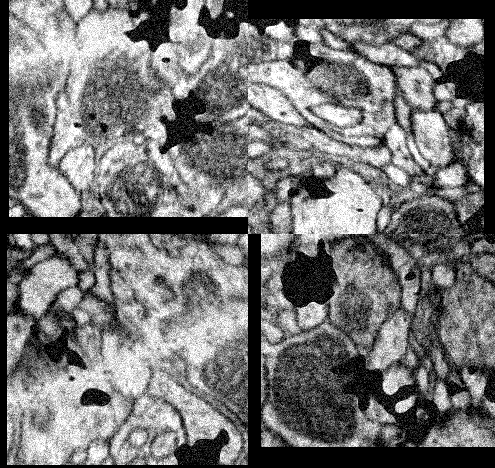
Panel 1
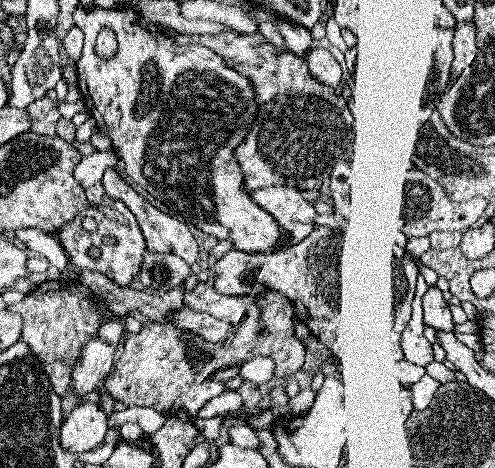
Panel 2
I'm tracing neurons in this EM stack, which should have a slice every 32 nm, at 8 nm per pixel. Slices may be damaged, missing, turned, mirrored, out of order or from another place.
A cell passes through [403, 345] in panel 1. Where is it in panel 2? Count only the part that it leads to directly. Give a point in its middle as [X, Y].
[93, 365]

